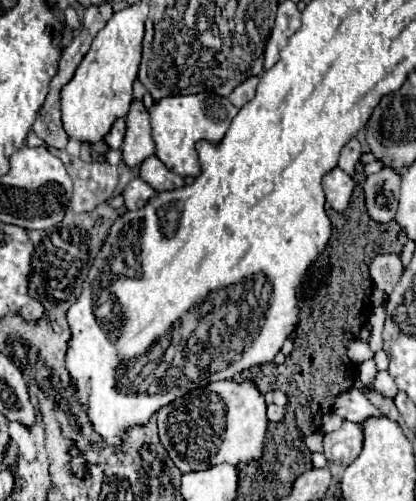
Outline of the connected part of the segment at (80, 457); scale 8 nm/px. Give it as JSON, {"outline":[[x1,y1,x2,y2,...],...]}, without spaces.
{"outline":[[72,443,68,451,70,451,70,461,68,461,68,465,70,465,72,473,74,473,78,479,86,479,86,477,90,475,90,471,88,471,88,463,86,463,86,459,84,459,84,453,76,447,76,443]]}

